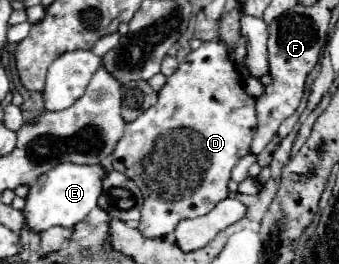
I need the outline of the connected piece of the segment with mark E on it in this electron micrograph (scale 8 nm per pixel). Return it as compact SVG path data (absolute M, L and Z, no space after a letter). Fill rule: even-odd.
M58 164L54 170L42 174L34 186L30 186L30 192L26 196L26 206L22 210L26 226L32 232L42 234L44 230L52 226L74 226L80 222L90 210L96 208L96 200L102 192L102 180L106 172L102 166L78 166L78 164Z

